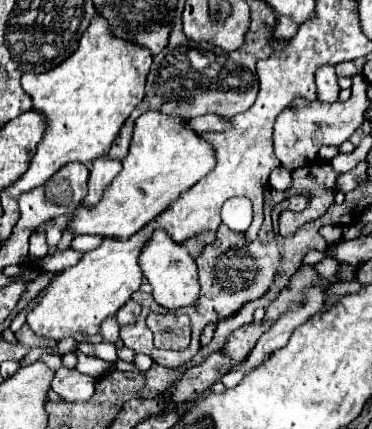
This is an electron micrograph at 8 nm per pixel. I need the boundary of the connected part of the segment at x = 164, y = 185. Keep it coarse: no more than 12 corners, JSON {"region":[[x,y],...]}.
{"region":[[181,116],[137,118],[75,234],[129,238],[215,168]]}

